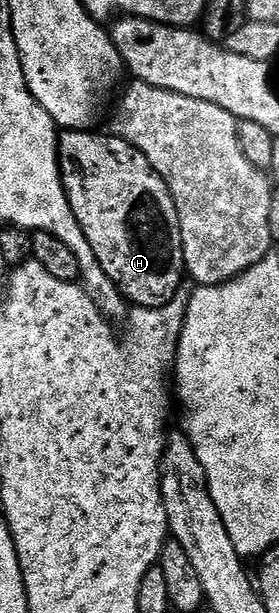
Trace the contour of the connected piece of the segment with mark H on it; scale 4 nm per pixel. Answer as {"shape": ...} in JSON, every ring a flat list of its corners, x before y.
{"shape":[[65,130,59,136,60,180,64,186,66,197,70,201,70,209,74,213,86,241,90,241,90,249,94,249,94,257,98,261,98,265,102,265,106,277,110,277,110,281,114,281,114,285,120,290,125,300,136,307,164,307,174,296,181,294,180,282,185,282,186,279,182,237,180,236,180,226,178,225,178,209,174,205,174,197,170,197,170,189,166,185,166,181,162,181,162,177,152,168,150,161,146,161,146,157,138,149,134,149,134,145,130,145,126,140,119,139,118,136,111,133,105,133,105,135,96,134,95,130]]}

